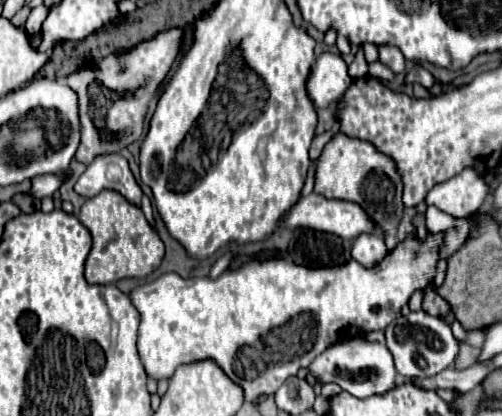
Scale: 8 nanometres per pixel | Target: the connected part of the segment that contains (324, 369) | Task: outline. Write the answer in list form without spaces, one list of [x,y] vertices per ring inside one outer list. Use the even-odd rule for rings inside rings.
[[[351,338],[345,342],[337,342],[329,346],[329,350],[321,352],[307,368],[307,384],[333,384],[337,382],[341,390],[353,394],[355,398],[369,398],[369,396],[385,396],[393,388],[399,386],[399,374],[393,366],[393,356],[389,354],[387,346],[381,342],[371,342],[367,338]]]

